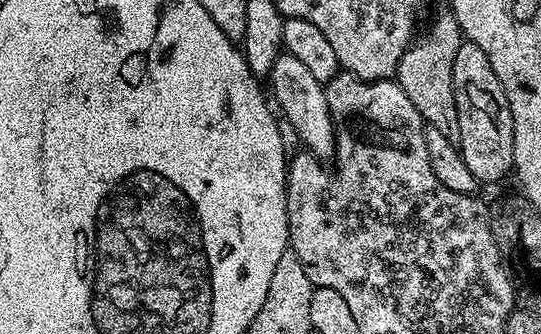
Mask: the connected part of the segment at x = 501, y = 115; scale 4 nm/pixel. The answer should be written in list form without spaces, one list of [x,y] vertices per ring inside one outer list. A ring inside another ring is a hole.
[[[464,40],[454,56],[454,100],[458,108],[460,155],[466,160],[477,183],[500,182],[513,173],[514,120],[506,92],[490,68],[490,59],[478,44]]]

